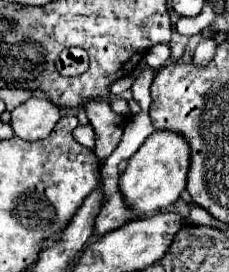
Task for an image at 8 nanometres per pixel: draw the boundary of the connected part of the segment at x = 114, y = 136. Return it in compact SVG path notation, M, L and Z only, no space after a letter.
M95 100L89 102L85 106L89 124L93 126L95 134L97 134L97 146L95 146L95 154L101 158L101 162L117 148L121 136L123 136L123 128L125 128L125 118L117 116L111 108L107 100Z

